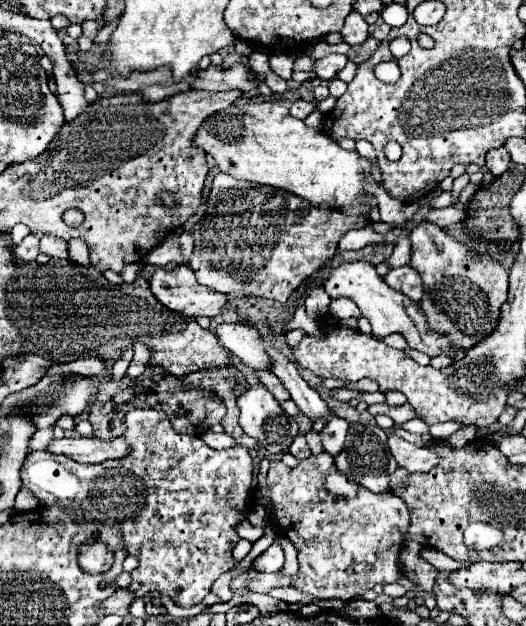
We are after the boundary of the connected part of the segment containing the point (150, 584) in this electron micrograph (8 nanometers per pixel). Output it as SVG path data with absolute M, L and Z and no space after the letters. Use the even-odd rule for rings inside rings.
M132 409L132 411L128 411L126 417L124 417L124 435L122 437L132 447L132 451L122 459L108 459L108 461L102 461L98 465L80 465L74 459L68 459L66 455L54 455L54 453L48 453L48 451L30 451L26 455L26 459L24 459L22 469L20 469L22 485L34 493L34 497L40 501L40 505L46 505L46 507L58 505L62 509L70 509L70 507L78 505L82 509L82 513L86 513L92 521L96 521L96 523L100 523L104 527L118 529L122 533L122 547L126 549L126 555L132 555L132 557L138 559L138 567L132 571L132 583L128 585L128 591L134 597L144 597L150 591L158 591L162 595L168 595L176 605L180 605L184 609L190 609L190 607L198 605L210 593L212 583L222 573L230 571L232 565L234 565L232 549L240 539L238 533L236 533L236 527L254 509L254 503L252 503L252 477L254 477L252 475L252 467L254 467L252 457L248 455L248 449L242 447L242 445L232 447L232 449L224 449L224 451L216 451L216 449L210 449L208 445L204 445L204 441L200 437L174 433L174 429L172 429L168 417L164 415L164 411L154 411L154 409Z

